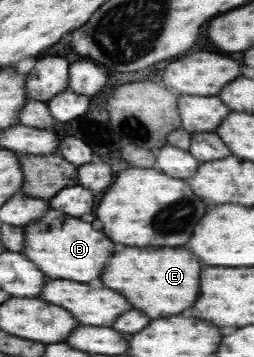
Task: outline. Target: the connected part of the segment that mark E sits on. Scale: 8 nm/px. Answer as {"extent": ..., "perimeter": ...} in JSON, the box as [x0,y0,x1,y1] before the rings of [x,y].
{"extent":[104,246,200,318],"perimeter":[[[126,246],[122,252],[114,254],[104,286],[112,290],[122,290],[134,308],[142,310],[150,318],[166,318],[190,308],[198,296],[198,278],[200,278],[200,260],[186,248],[136,248]]]}

